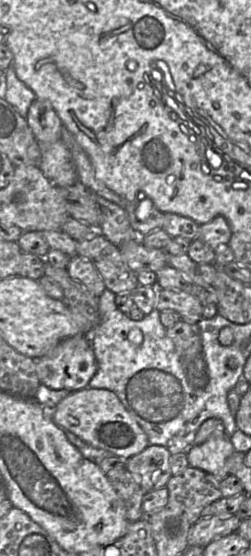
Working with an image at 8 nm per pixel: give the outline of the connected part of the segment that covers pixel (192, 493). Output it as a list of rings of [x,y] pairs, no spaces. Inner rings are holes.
[[[188,466],[181,474],[172,475],[168,480],[166,507],[183,514],[193,525],[201,518],[205,507],[223,497],[221,481],[210,473]]]

